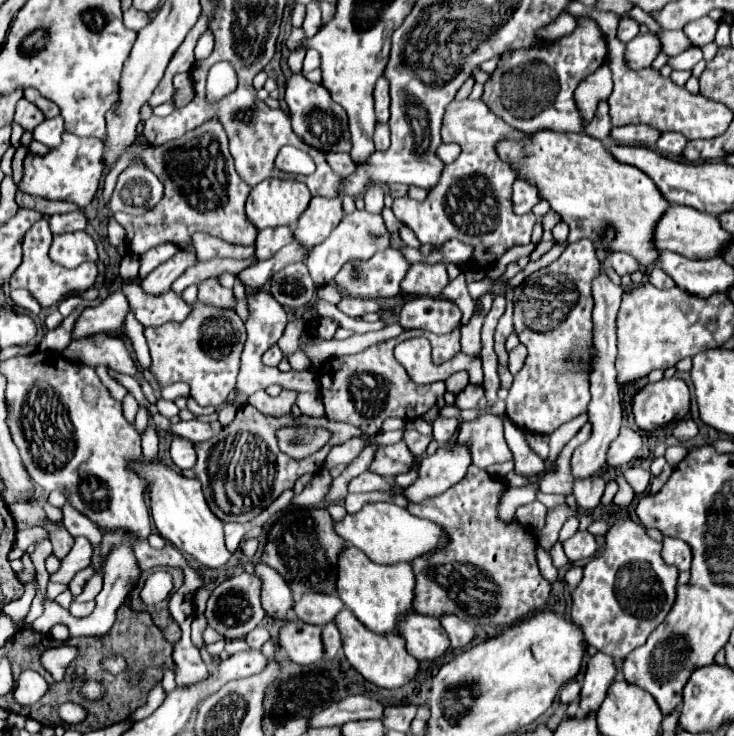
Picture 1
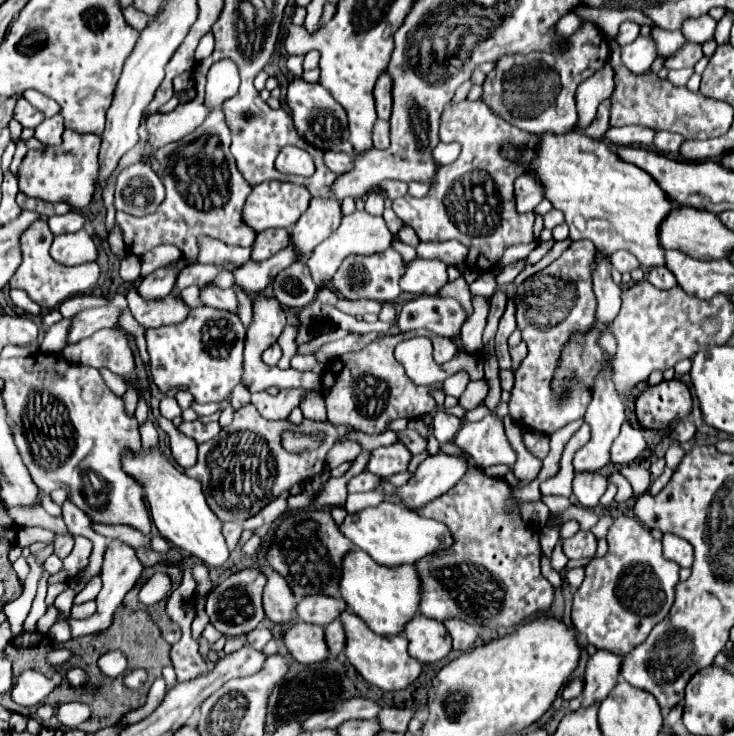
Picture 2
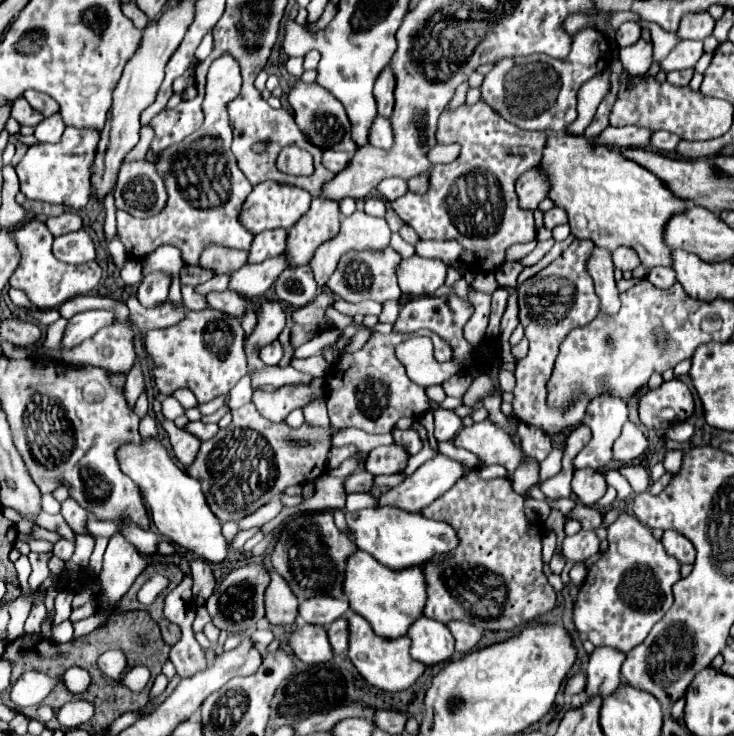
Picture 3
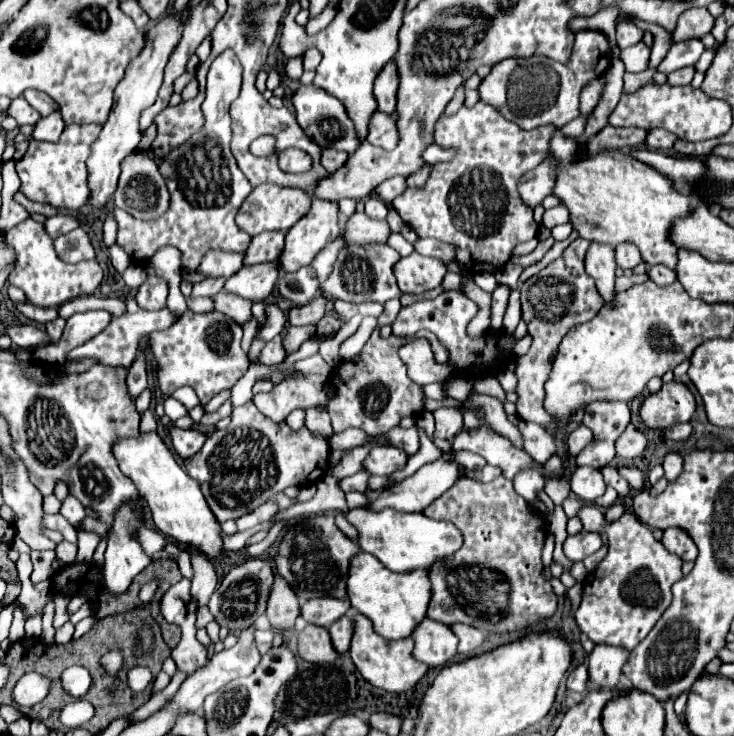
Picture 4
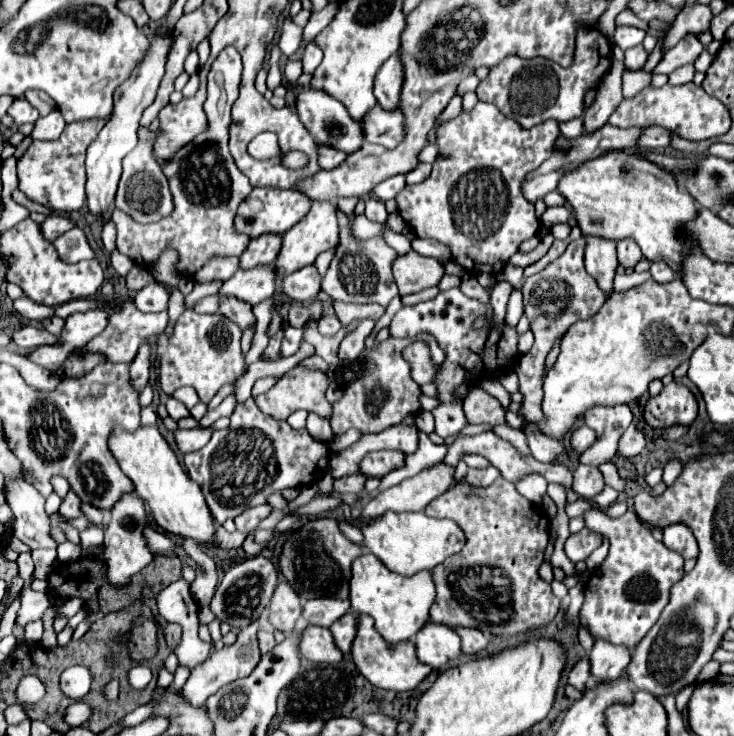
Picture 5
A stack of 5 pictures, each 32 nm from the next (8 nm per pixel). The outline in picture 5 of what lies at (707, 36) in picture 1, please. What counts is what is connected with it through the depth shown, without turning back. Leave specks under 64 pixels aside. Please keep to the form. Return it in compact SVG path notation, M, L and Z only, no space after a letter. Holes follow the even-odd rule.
M686 4L682 8L682 12L676 16L672 30L668 32L668 36L664 36L662 40L662 50L668 52L668 48L672 48L674 44L678 44L678 40L682 36L686 36L688 32L700 34L704 30L710 28L710 20L712 20L712 12L710 6L706 4Z

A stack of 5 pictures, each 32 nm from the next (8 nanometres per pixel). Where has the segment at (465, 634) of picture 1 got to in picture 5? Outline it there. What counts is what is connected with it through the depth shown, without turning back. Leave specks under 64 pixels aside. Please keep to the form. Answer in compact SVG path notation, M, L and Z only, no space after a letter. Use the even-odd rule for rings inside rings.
M456 628L458 636L462 638L462 652L464 654L478 654L490 644L490 638L486 638L480 630L476 628Z

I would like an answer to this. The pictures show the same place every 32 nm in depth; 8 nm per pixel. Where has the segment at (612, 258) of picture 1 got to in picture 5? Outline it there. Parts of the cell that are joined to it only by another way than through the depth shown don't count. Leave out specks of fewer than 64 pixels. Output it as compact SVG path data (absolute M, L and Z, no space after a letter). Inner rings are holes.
M620 240L618 242L618 262L624 268L636 266L636 262L642 258L642 252L634 240Z

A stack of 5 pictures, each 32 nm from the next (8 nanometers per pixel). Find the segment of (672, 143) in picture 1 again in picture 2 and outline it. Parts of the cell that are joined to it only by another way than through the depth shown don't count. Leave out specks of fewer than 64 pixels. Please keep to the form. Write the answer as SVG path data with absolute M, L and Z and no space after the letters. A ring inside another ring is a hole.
M656 132L656 142L654 142L654 148L662 154L672 154L672 156L678 156L678 150L680 150L680 144L684 142L682 136L674 134L674 132Z

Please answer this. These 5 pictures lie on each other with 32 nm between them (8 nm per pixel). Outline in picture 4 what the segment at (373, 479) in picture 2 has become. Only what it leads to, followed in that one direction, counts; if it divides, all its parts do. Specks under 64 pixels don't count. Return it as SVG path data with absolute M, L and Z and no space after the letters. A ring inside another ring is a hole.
M360 470L360 472L354 474L354 476L342 478L342 480L338 482L338 486L340 486L342 492L366 492L368 478L370 478L370 474L364 472L364 470Z

